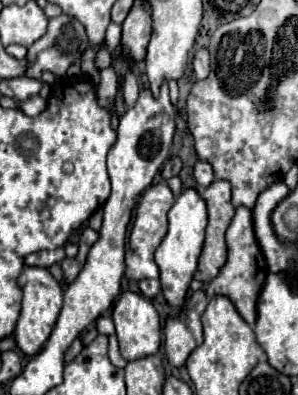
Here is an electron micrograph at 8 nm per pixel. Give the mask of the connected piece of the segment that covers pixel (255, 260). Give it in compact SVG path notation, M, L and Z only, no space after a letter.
M240 206L236 208L236 214L232 218L232 224L230 228L226 230L226 242L238 242L238 246L228 246L228 260L224 264L224 268L220 270L220 274L206 284L206 294L208 298L212 296L226 296L234 302L236 310L240 312L240 316L250 324L254 326L256 322L256 300L258 300L258 294L262 290L262 284L266 280L266 274L268 274L268 266L266 266L266 260L264 260L264 254L258 246L258 240L254 236L254 222L252 222L252 210Z

